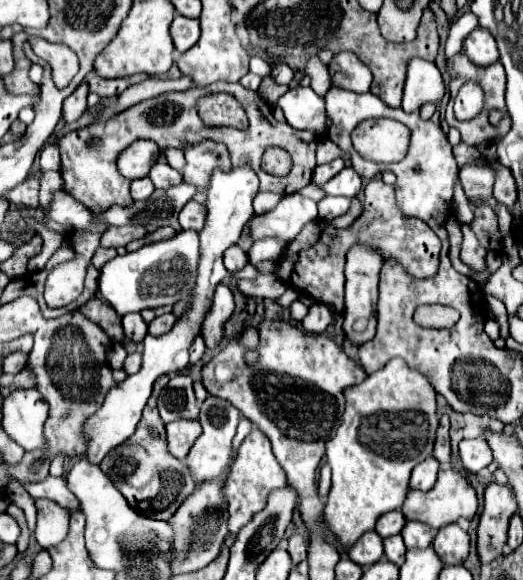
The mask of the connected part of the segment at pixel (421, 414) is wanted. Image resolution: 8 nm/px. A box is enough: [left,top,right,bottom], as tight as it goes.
[324,358,438,546]

